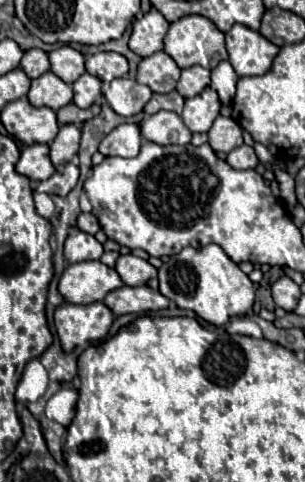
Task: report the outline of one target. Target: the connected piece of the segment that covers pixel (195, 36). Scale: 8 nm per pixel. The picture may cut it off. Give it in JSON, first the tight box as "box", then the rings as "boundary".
{"box":[163,16,227,70],"boundary":[[[183,16],[173,22],[163,44],[163,50],[177,62],[179,68],[199,64],[213,70],[219,62],[227,60],[225,34],[205,16]]]}

